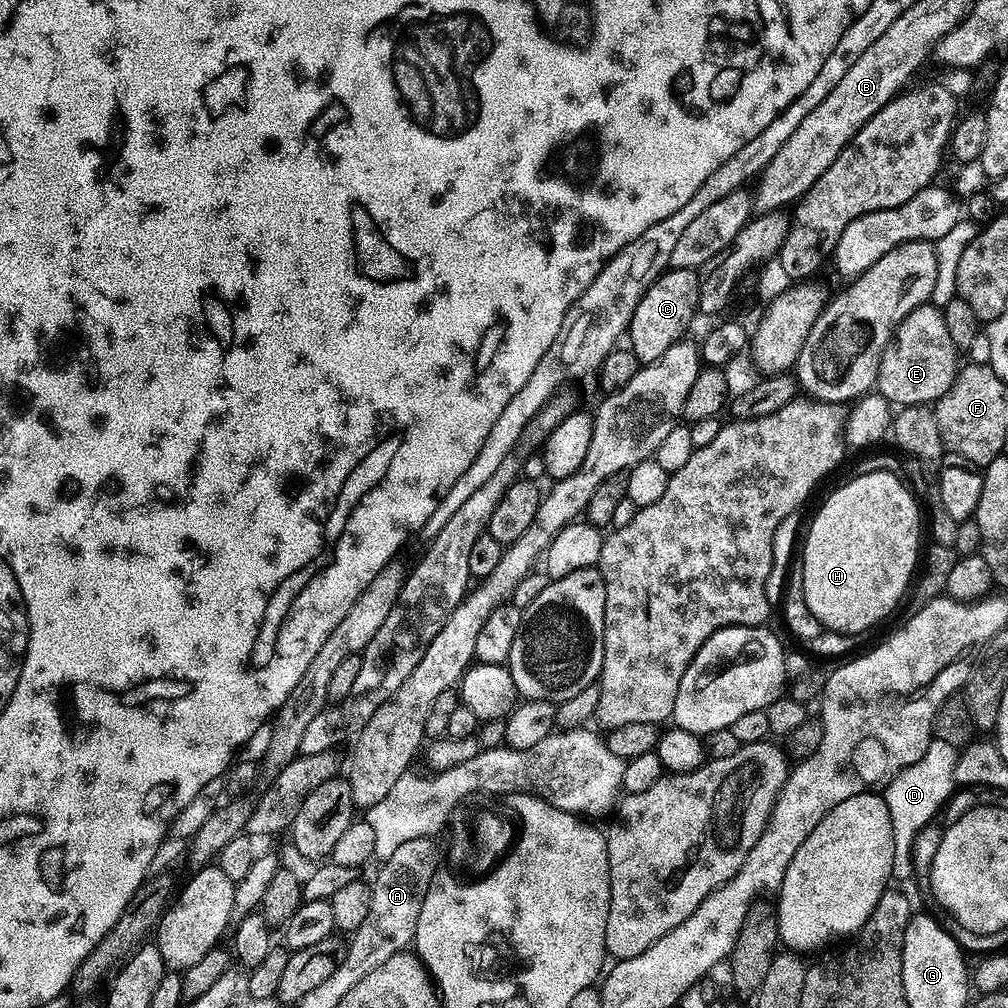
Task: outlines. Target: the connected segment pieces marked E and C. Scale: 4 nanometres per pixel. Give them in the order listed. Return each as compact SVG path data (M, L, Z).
M932 302L919 304L910 310L884 348L874 388L893 406L931 405L940 400L954 382L958 371L958 350L950 338L950 330L946 330L943 311L934 305Z
M668 268L661 272L659 278L652 281L652 285L644 291L638 306L634 310L632 320L628 324L626 333L627 343L632 352L639 358L641 365L653 364L670 346L674 346L679 340L685 339L688 327L692 324L692 319L698 316L700 306L700 273L696 268Z

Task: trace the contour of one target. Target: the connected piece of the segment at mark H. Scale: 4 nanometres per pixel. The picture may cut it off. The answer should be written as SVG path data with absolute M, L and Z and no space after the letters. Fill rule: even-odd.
M864 472L834 489L808 528L802 557L806 606L829 632L863 634L867 628L882 623L899 606L904 591L906 596L913 583L921 556L920 508L907 486L892 472Z

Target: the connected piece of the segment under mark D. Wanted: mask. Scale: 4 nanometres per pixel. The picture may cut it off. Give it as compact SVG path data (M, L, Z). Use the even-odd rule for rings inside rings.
M932 739L926 754L914 762L914 766L906 766L897 776L893 776L883 789L882 795L890 810L890 826L894 826L894 862L892 863L893 877L898 881L913 879L912 874L912 843L927 824L937 819L936 811L943 806L951 794L952 788L957 787L954 778L954 766L958 750L953 744Z

